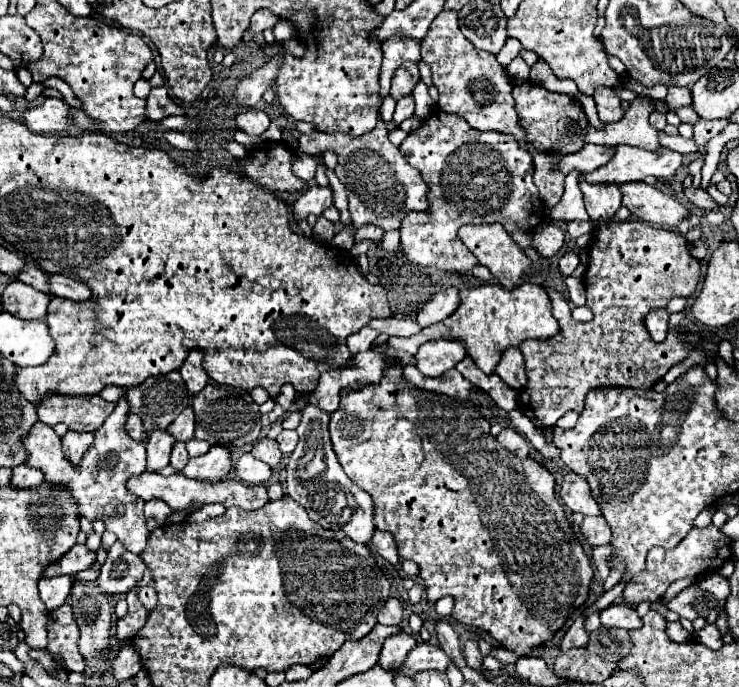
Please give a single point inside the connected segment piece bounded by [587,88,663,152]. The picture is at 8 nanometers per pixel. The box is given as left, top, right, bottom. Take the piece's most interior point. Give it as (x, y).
(633, 129)

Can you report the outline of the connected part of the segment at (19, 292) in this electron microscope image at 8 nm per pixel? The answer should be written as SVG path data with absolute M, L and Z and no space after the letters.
M11 280L1 294L3 310L21 320L45 320L49 300L49 294L19 280Z

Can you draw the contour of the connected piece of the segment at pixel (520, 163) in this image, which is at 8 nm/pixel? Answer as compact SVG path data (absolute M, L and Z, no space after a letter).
M435 112L421 128L409 132L399 150L429 186L427 212L413 212L417 218L407 214L401 224L401 250L407 262L447 272L471 272L479 262L459 240L457 230L461 226L499 222L513 232L541 224L543 202L539 202L539 192L533 184L533 158L511 136L479 132L455 114Z

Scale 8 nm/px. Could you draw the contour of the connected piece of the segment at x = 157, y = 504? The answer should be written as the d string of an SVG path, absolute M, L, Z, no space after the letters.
M149 500L145 502L145 518L155 520L159 526L165 526L171 516L171 508L163 500Z

